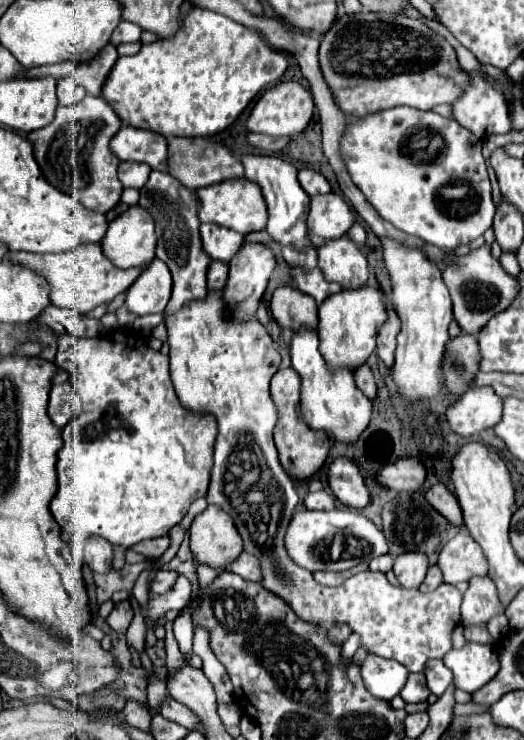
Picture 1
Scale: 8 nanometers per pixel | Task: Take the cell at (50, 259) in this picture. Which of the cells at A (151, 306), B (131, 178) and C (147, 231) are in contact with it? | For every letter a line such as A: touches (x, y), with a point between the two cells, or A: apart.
A: touches (135, 280)
B: apart
C: touches (115, 264)

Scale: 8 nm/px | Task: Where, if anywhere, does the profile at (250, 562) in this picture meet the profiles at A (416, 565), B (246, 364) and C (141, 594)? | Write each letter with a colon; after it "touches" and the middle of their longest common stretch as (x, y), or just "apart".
A: apart
B: touches (257, 561)
C: apart

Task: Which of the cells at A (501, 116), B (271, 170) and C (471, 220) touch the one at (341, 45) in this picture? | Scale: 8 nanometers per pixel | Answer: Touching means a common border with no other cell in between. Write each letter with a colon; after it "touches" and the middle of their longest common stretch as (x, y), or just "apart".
A: touches (466, 91)
B: apart
C: touches (391, 108)

